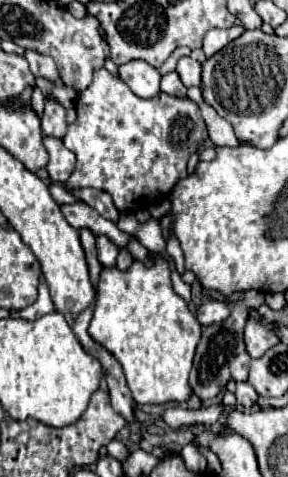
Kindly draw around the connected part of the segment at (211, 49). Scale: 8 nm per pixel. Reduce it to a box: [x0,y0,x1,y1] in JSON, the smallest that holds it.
[203,25,245,57]

